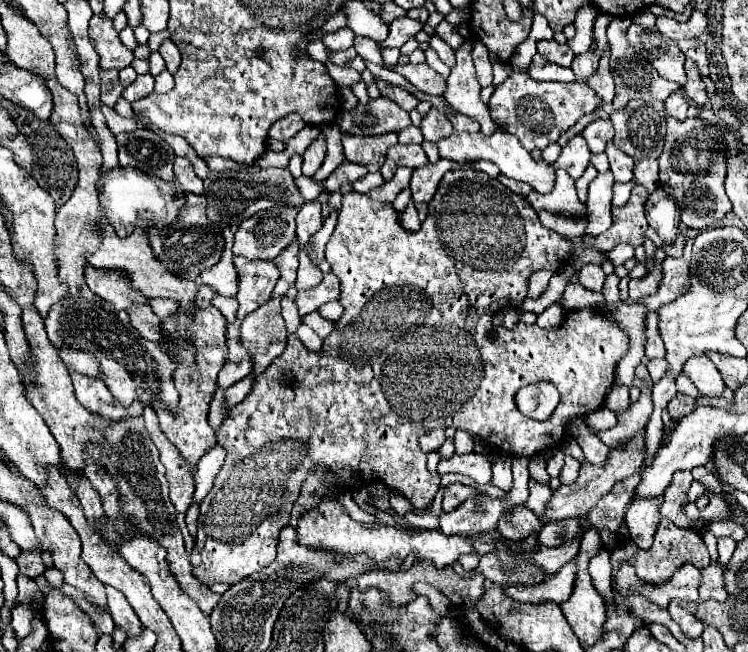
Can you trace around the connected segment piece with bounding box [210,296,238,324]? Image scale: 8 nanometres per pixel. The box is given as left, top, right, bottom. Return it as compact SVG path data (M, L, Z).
M214 296L210 304L212 304L214 308L218 308L218 310L220 310L220 312L226 316L228 324L234 324L234 322L236 322L236 310L238 310L238 302L236 302L234 298L222 298L222 296Z

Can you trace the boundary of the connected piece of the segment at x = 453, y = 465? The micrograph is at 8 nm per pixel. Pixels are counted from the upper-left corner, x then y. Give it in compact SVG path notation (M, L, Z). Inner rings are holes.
M470 452L470 454L454 454L452 458L442 458L438 462L438 472L440 474L448 474L448 472L470 474L477 484L486 485L491 482L491 466L488 456Z

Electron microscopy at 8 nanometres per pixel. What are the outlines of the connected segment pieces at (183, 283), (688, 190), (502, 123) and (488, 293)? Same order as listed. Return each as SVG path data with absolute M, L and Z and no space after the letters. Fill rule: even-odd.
M102 220L100 222L100 232L102 232L102 242L100 246L94 250L94 252L84 252L84 258L90 266L94 268L102 268L102 270L118 270L122 272L128 280L130 280L130 286L138 292L142 292L146 298L170 298L170 300L176 300L180 304L180 310L186 310L188 314L194 312L194 296L196 296L196 282L190 282L190 280L182 280L174 274L170 274L152 254L152 248L148 244L148 236L144 230L134 230L130 236L126 238L118 238L114 234L114 228Z
M668 118L668 132L664 136L664 152L660 162L660 188L676 198L682 212L682 224L694 230L706 230L716 226L730 210L732 204L724 192L726 178L726 142L722 138L722 126L710 124L702 118L686 118L678 122ZM720 138L720 146L718 140Z
M512 72L500 86L496 86L488 108L500 130L518 136L526 150L542 150L548 144L556 142L562 132L578 122L578 118L594 112L600 104L602 100L594 94L592 88L588 88L584 80L576 80L570 84L534 82L532 78L528 78L526 72Z
M466 162L456 164L440 182L438 192L434 194L434 198L430 200L430 212L428 218L424 220L422 228L418 232L408 232L400 226L398 222L398 212L394 210L392 204L384 204L384 202L376 202L370 200L366 194L358 194L358 192L350 192L342 198L342 208L338 212L338 224L334 228L334 234L330 236L328 244L326 244L326 260L332 266L332 272L338 276L340 280L340 304L344 308L342 316L338 318L338 322L334 324L332 334L324 340L322 350L318 352L310 352L302 346L302 342L298 342L298 338L292 334L288 336L286 348L284 352L254 380L252 392L238 404L234 406L234 410L228 412L226 420L222 422L222 426L216 430L216 438L218 442L226 448L226 462L222 466L222 470L218 472L212 490L206 494L206 498L200 504L200 518L198 518L198 534L196 534L196 546L192 552L192 566L194 566L194 576L202 582L212 586L214 582L226 582L226 584L234 584L240 582L242 578L246 578L252 572L258 572L262 568L266 568L270 562L274 562L276 558L276 544L278 544L278 534L284 526L288 526L290 522L290 510L300 494L300 488L306 480L306 476L310 474L310 468L314 468L316 464L322 464L328 468L328 476L326 476L326 484L336 486L336 488L362 488L368 486L372 482L384 482L390 490L400 492L404 498L410 500L410 504L414 508L424 510L426 504L434 498L436 490L440 487L441 477L438 472L429 473L427 469L427 455L418 450L418 436L424 434L426 430L434 430L436 426L442 428L462 428L466 432L470 432L476 438L496 438L496 440L484 440L488 442L486 446L492 450L502 450L506 454L512 456L526 456L532 458L540 452L554 452L548 450L556 444L556 448L562 446L564 440L564 430L566 430L566 422L570 418L588 414L598 410L604 404L604 398L614 382L614 372L616 372L616 364L618 360L626 354L628 350L628 338L626 334L618 328L616 322L610 322L606 318L602 318L600 312L596 312L594 308L580 308L580 310L570 310L564 318L564 322L556 328L540 328L540 326L530 326L530 324L522 324L518 322L514 328L506 330L506 328L498 328L492 330L488 324L492 324L494 314L498 314L500 310L508 308L510 302L520 302L520 298L526 296L526 288L528 288L528 276L536 270L560 270L566 262L566 258L570 256L570 242L566 242L564 238L558 238L558 234L554 234L552 230L546 230L540 220L538 214L534 212L534 208L528 204L526 198L514 194L512 190L508 190L506 186L502 186L498 180L486 176L484 172L476 170L476 168L468 168ZM540 380L550 380L556 384L558 392L560 392L560 404L556 406L554 414L544 420L532 420L532 418L524 418L524 414L518 410L514 396L518 392L518 388L528 386L528 384L536 384Z

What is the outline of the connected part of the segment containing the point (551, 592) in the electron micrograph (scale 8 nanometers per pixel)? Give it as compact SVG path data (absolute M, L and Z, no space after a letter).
M572 560L566 566L562 566L562 570L558 570L556 574L552 574L540 584L534 584L534 586L514 584L514 586L504 586L504 590L506 590L506 596L522 604L540 604L540 602L560 604L572 592L574 578L576 578L576 562Z

